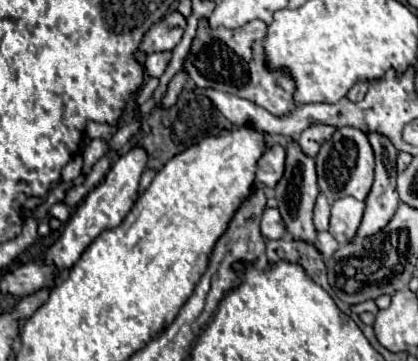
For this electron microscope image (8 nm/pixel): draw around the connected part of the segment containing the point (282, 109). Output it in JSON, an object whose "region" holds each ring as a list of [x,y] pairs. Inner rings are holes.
{"region":[[[201,21],[191,45],[191,57],[185,61],[189,77],[199,89],[217,89],[265,107],[269,113],[283,117],[289,115],[297,103],[293,99],[295,81],[287,69],[269,69],[263,39],[267,25],[263,21],[249,21],[241,29],[211,29]]]}

